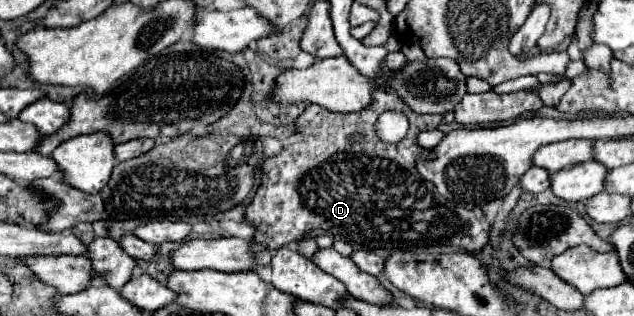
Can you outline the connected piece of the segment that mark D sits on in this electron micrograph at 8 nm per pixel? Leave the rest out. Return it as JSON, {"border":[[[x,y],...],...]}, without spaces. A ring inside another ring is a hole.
{"border":[[[375,93],[375,103],[371,107],[367,107],[365,111],[361,113],[347,113],[347,115],[341,115],[341,113],[331,113],[319,105],[307,105],[305,111],[299,115],[299,119],[295,121],[301,129],[301,133],[305,135],[305,141],[301,143],[295,143],[295,145],[289,145],[285,147],[279,155],[267,159],[263,163],[263,177],[261,177],[261,187],[257,189],[251,205],[245,209],[245,217],[249,223],[255,225],[255,243],[265,243],[271,251],[277,251],[281,247],[285,247],[287,243],[291,241],[299,241],[301,237],[307,237],[307,235],[315,235],[319,231],[331,235],[333,239],[341,239],[349,245],[353,245],[353,249],[369,249],[369,251],[375,251],[375,249],[389,249],[389,251],[395,251],[395,249],[411,249],[413,251],[421,251],[421,249],[427,249],[427,247],[457,247],[457,249],[463,249],[463,251],[481,251],[483,247],[481,245],[475,245],[475,237],[471,235],[471,229],[473,229],[473,211],[467,211],[465,207],[459,207],[455,203],[451,203],[449,199],[445,199],[443,195],[439,195],[439,191],[435,189],[433,183],[425,183],[425,179],[419,175],[415,163],[417,159],[431,159],[435,157],[435,151],[433,149],[425,149],[417,143],[417,135],[421,131],[429,131],[429,129],[437,129],[439,123],[441,123],[441,117],[439,115],[423,115],[423,113],[411,113],[411,109],[407,109],[407,105],[403,105],[403,101],[399,101],[399,97],[395,97],[395,93]],[[383,111],[401,111],[409,117],[409,131],[407,135],[399,141],[399,143],[383,143],[381,139],[377,139],[377,133],[375,133],[375,121],[377,117],[383,113]],[[353,133],[363,133],[365,135],[365,143],[349,143],[349,135]]]}

